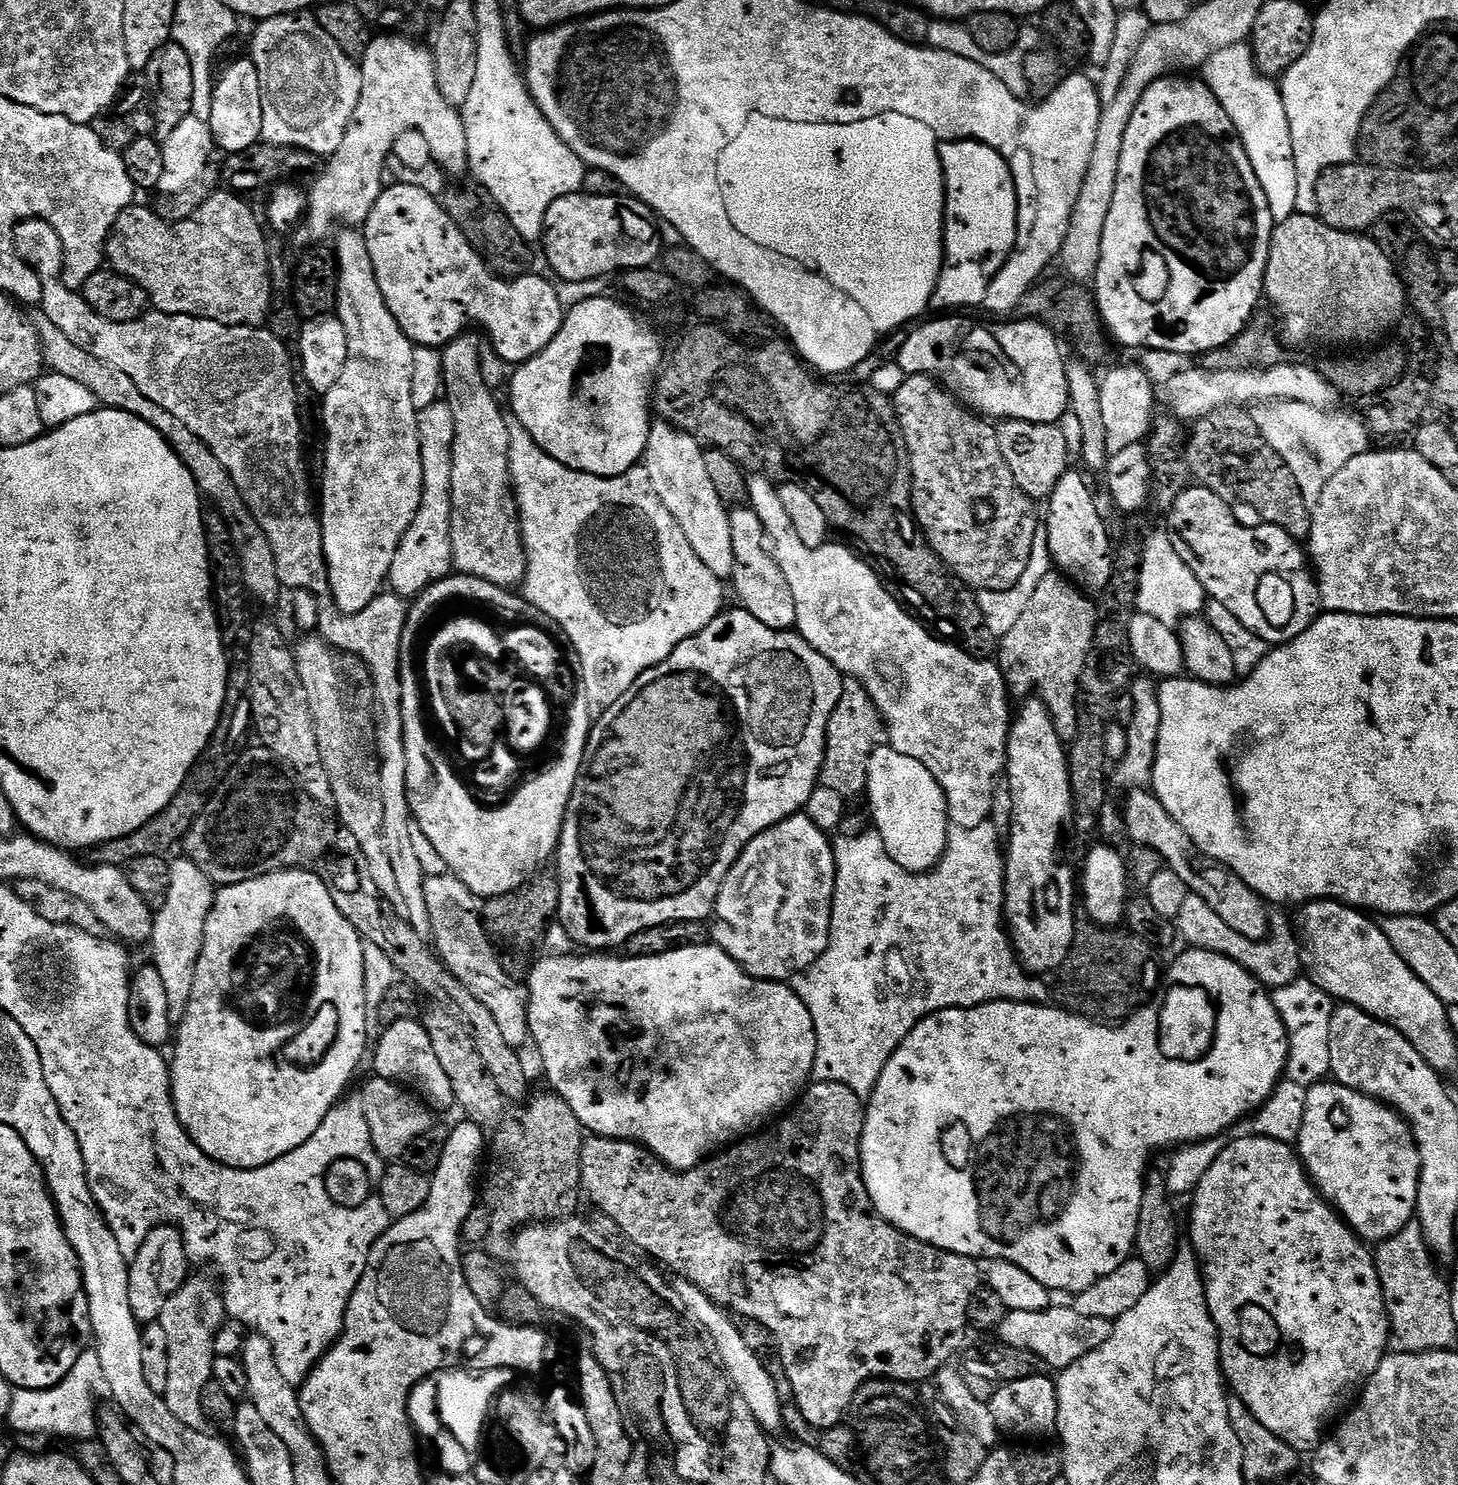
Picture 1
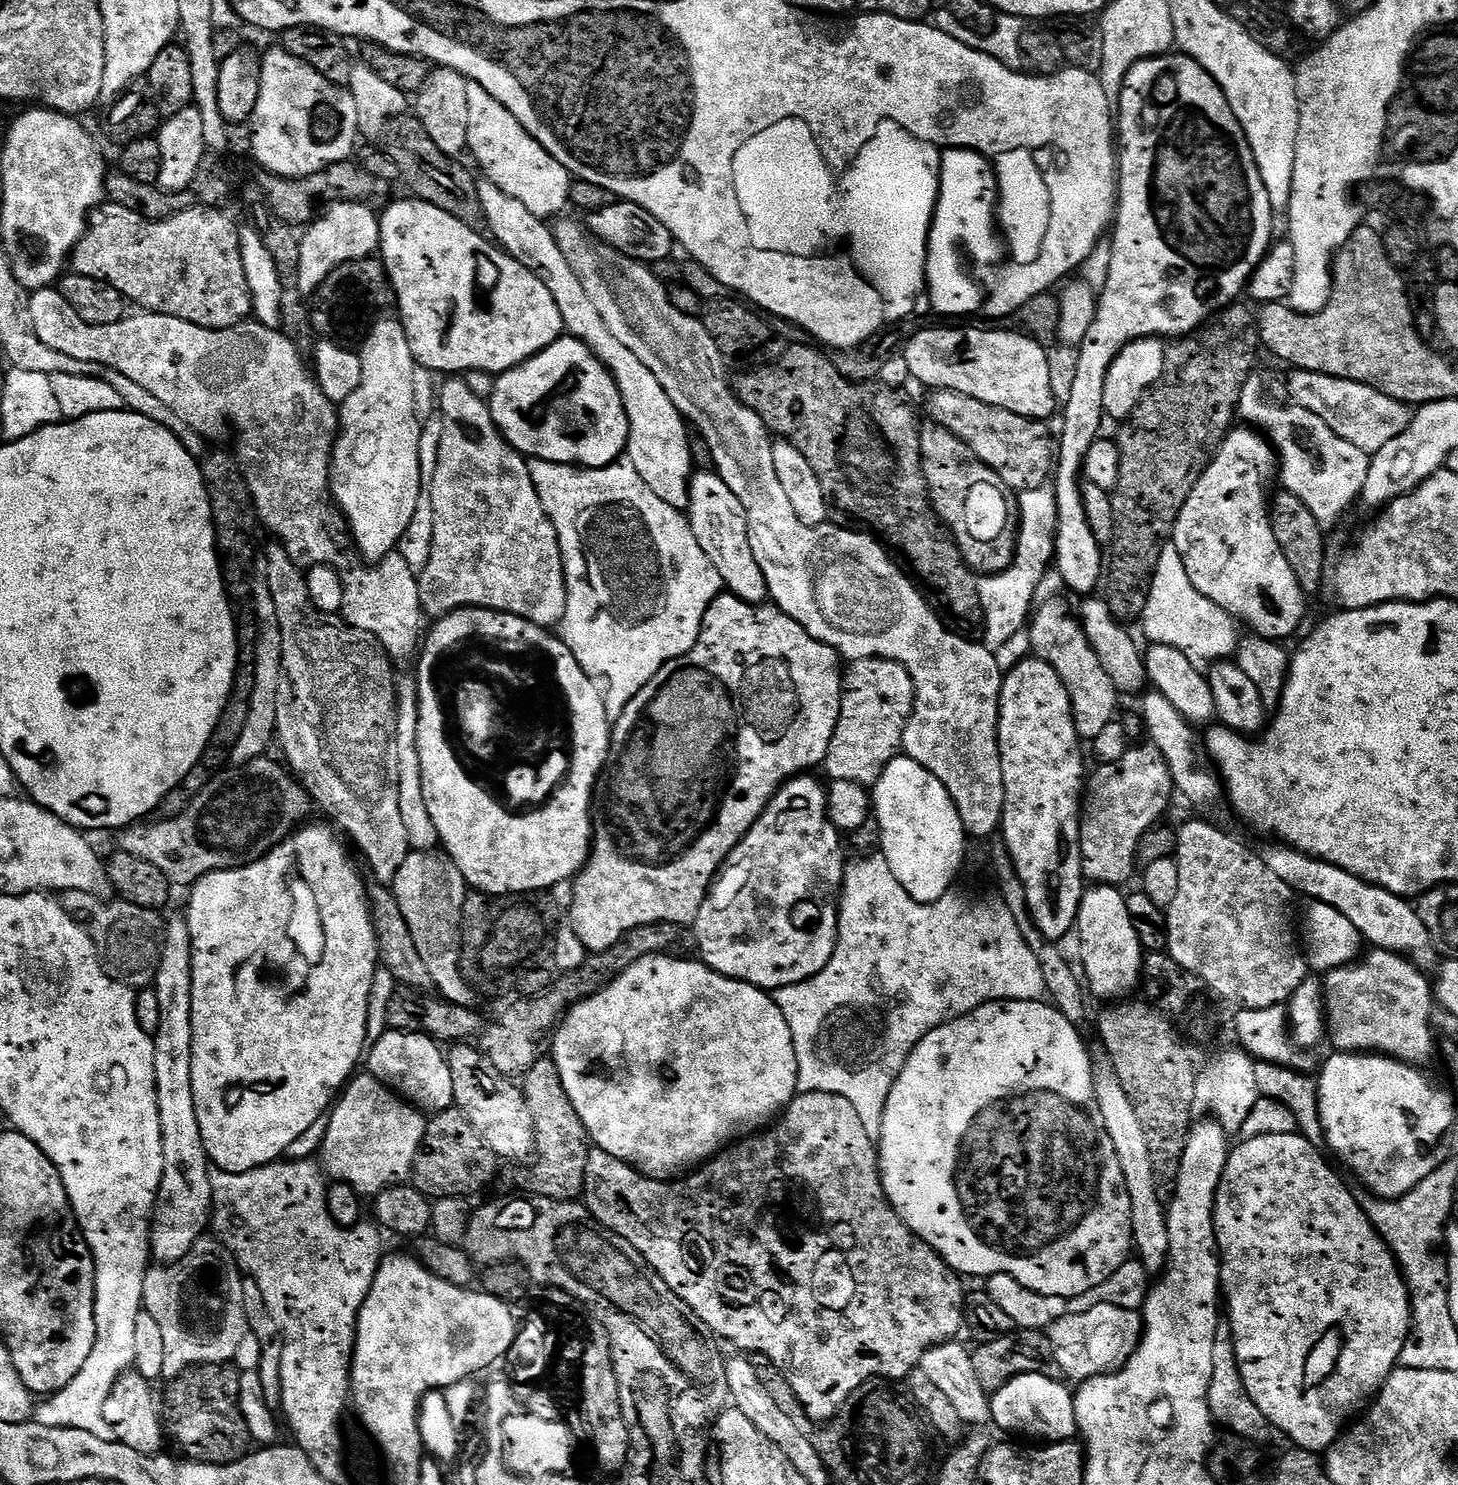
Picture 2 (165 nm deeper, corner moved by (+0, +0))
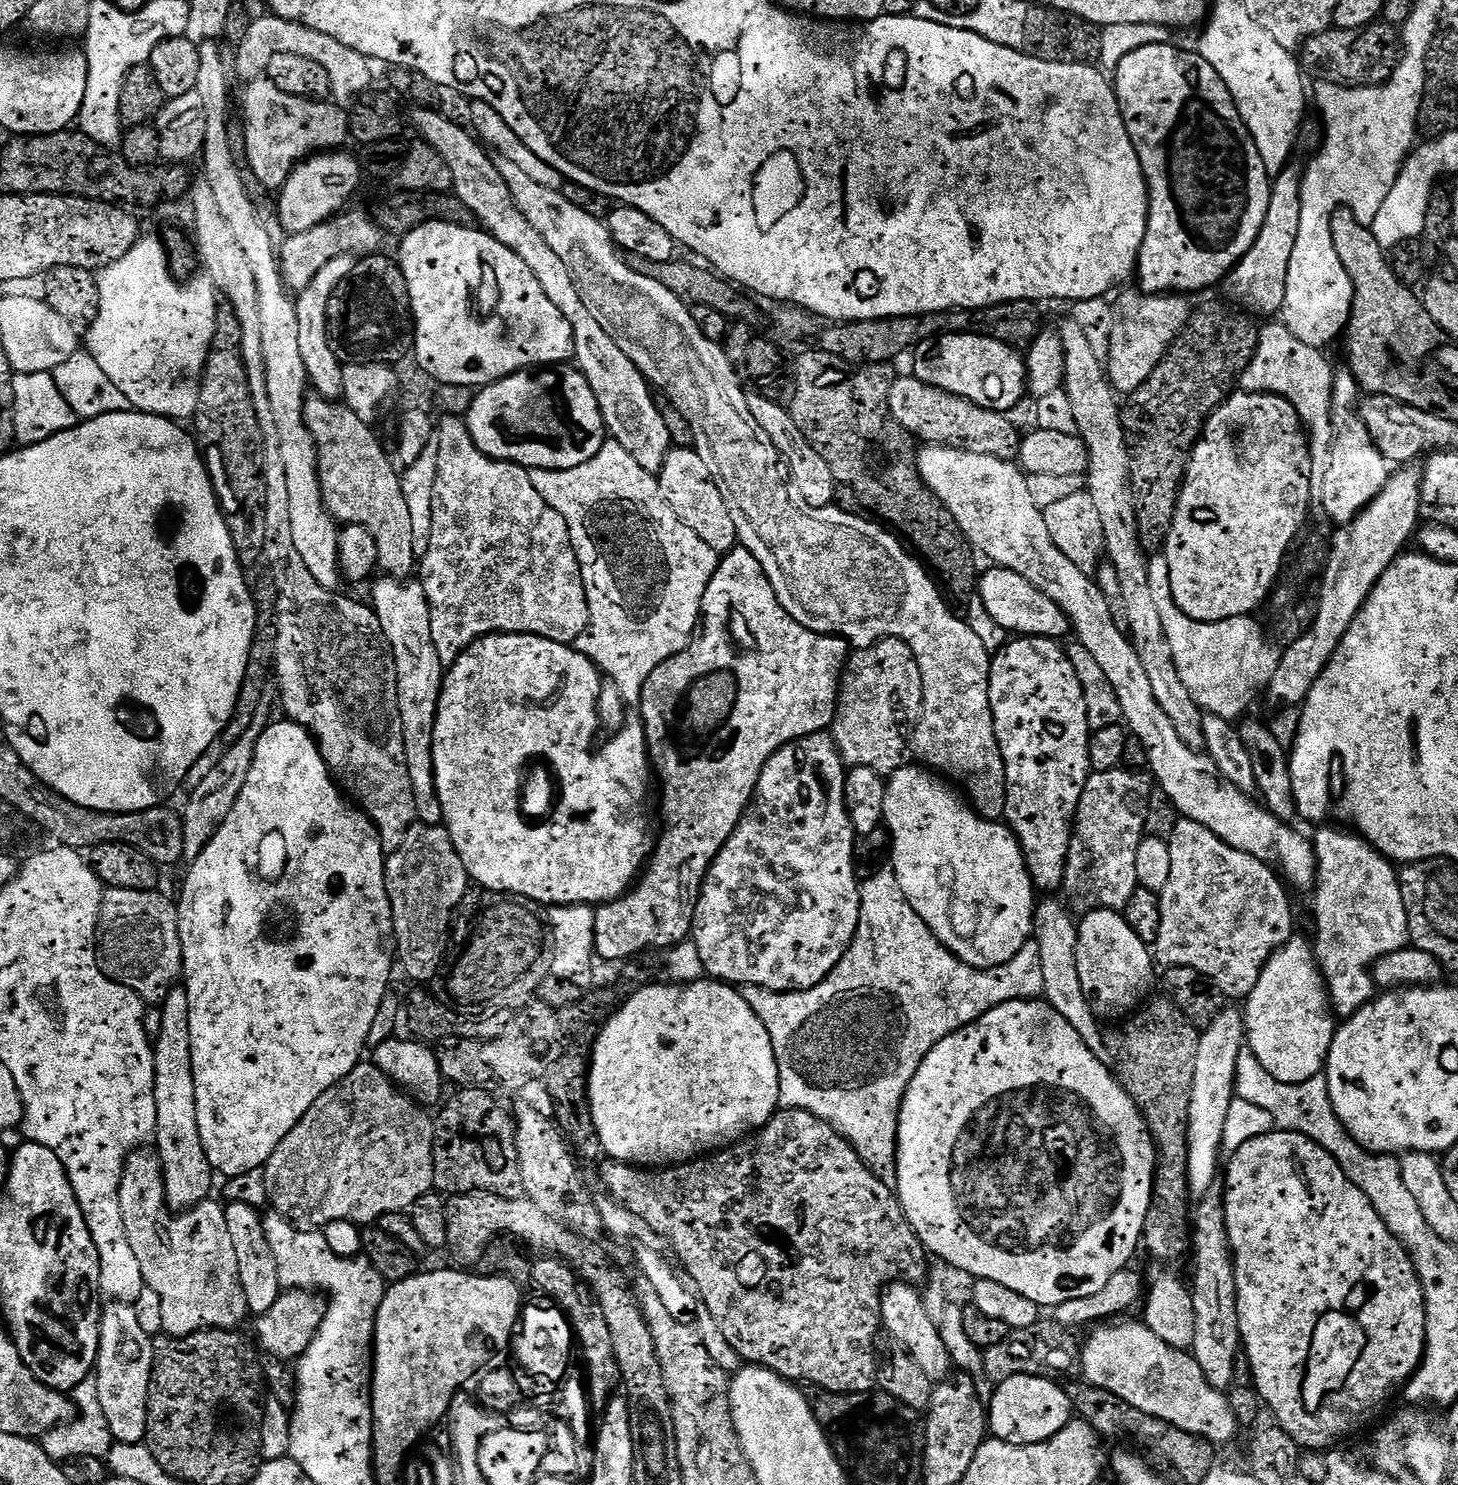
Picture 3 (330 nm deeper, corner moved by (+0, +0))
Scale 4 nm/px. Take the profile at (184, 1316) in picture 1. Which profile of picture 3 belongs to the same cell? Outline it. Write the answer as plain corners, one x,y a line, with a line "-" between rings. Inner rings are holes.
133,1150
128,1154
128,1160
124,1164
124,1173
120,1183
120,1205
122,1206
122,1226
126,1226
126,1238
130,1238
130,1247
134,1250
134,1258
138,1258
138,1266
142,1266
142,1278
147,1288
154,1290
158,1298
162,1298
162,1326
164,1332
170,1336
189,1336
195,1332
204,1332
208,1328
226,1328
229,1330
239,1329
244,1316
249,1315
246,1294
242,1290
242,1282
238,1278
238,1258
234,1255
234,1242
230,1239
230,1226
226,1226
225,1205
219,1204
216,1198
209,1198
195,1204
187,1212
174,1214
168,1206
166,1190
164,1189
164,1171
160,1165
159,1155
155,1151

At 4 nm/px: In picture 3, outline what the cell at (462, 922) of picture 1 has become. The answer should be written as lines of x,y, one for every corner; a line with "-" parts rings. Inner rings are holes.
413,824
399,850
387,857
384,881
392,907
399,967
401,964
412,980
435,981
448,954
454,917
470,890
468,871
454,850
447,828
439,824

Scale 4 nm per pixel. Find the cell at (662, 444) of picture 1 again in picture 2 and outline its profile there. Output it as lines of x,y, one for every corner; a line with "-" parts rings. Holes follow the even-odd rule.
481,179
478,183
478,198
482,202
486,225
492,231
491,239
543,282
554,302
558,302
558,314
562,314
567,335
584,343
616,379
622,402
626,406
626,418
630,422
626,456
632,461
634,470
642,474
646,486
650,486
650,490
654,490
662,502
670,502
670,506
681,510
687,509
688,486
694,475
690,428
674,402
670,402
666,390
662,390
662,382
658,382
658,378
650,374
650,369
642,366
642,361
631,350
626,350
626,346
622,346
614,334
610,334
610,326
602,322
602,314
598,314
594,301
586,295
578,274
570,270
566,254
558,250
555,231
549,225
547,228
544,225
547,223
541,217
530,214
522,202
510,198
510,194
502,194
494,182

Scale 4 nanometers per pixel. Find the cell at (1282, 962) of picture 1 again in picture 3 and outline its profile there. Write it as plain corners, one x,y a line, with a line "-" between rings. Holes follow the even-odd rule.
1177,819
1176,828
1167,841
1170,846
1170,878
1158,894
1162,926
1154,945
1155,959
1159,963
1161,960
1168,968
1198,970
1225,997
1248,998
1268,960
1294,936
1292,904
1288,901
1289,889
1285,881
1272,870
1263,876
1266,871
1264,861
1252,859
1250,854
1230,846
1193,820
-
1244,871
1253,872
1252,884
1246,877
1239,876
1239,872

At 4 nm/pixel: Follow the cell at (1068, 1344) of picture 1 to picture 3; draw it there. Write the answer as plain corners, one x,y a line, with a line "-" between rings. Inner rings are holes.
1132,1318
1104,1322
1089,1331
1088,1341
1082,1344
1083,1379
1095,1388
1110,1390
1131,1408
1200,1436
1213,1446
1230,1443
1240,1428
1236,1412
1227,1395
1208,1381
1196,1357
1191,1351
1166,1346
1147,1324
1128,1319

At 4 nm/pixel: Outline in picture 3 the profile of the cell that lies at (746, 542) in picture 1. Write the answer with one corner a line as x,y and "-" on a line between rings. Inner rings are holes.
673,447
666,462
660,467
658,479
660,492
668,499
668,505
672,507
674,514
678,514
678,518
686,522
686,526
690,526
690,530
694,530
694,534
698,534
702,542
706,542
718,554
730,552
737,547
734,518
730,518
730,510
726,510
726,502
695,447

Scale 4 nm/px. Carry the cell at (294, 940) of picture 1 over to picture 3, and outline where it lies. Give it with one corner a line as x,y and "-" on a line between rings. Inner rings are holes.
278,720
269,723
268,729
258,738
254,762
250,766
250,774
246,774
246,786
242,786
238,802
234,802
224,824
204,847
202,854
187,865
188,877
178,895
178,934
184,959
182,987
190,1002
190,1050
194,1094
198,1102
198,1134
202,1134
202,1146
213,1173
220,1175
221,1172
224,1176
244,1176
255,1168
256,1171
263,1169
270,1154
278,1150
278,1142
298,1126
306,1110
310,1110
326,1090
346,1078
346,1074
361,1063
363,1056
360,1055
366,1052
370,1026
374,1026
374,1018
378,1018
378,1010
390,992
388,983
392,980
392,964
394,968
394,956
389,948
394,936
392,907
384,881
386,853
380,835
359,807
348,808
349,801
342,795
332,771
328,769
315,736
293,720

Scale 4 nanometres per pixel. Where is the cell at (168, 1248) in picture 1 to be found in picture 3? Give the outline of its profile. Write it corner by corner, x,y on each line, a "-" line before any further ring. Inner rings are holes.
180,986
172,988
159,1007
162,1010
162,1031
154,1041
154,1102
158,1106
154,1148
164,1171
168,1206
173,1213
179,1214
213,1195
214,1173
202,1146
202,1134
198,1134
198,1102
194,1094
188,993

